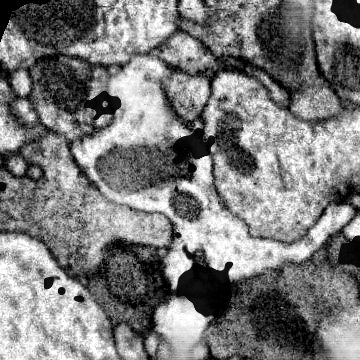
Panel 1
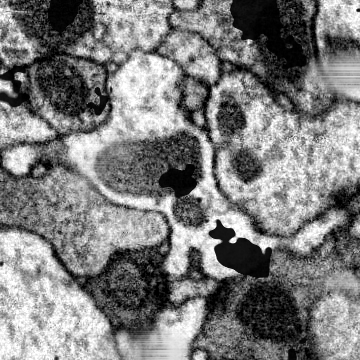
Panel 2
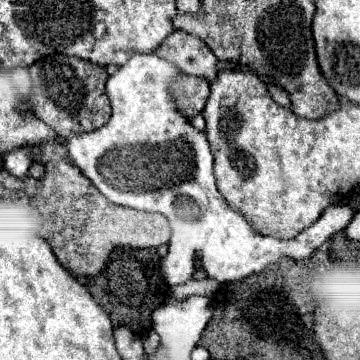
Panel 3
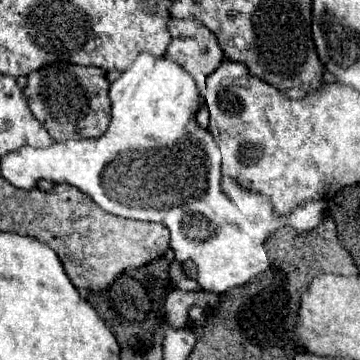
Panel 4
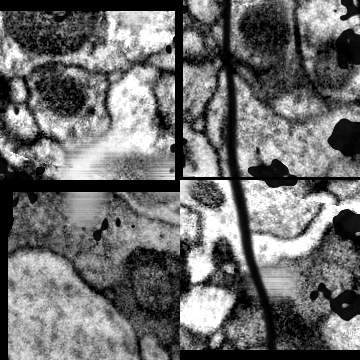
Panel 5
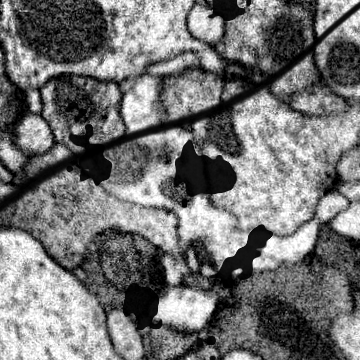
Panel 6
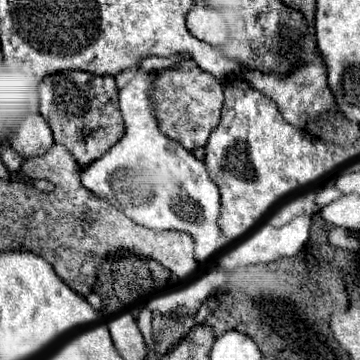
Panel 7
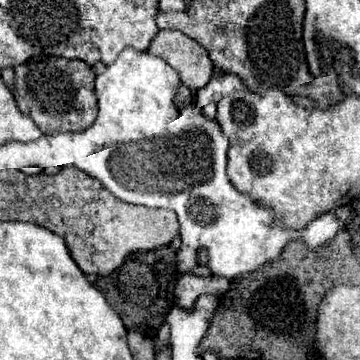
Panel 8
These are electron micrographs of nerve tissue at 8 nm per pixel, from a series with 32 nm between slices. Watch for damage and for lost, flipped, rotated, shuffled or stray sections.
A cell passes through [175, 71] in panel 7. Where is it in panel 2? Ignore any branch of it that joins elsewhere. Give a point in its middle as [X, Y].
[194, 92]

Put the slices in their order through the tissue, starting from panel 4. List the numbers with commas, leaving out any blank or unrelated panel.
4, 8, 2, 3, 1, 5, 6, 7

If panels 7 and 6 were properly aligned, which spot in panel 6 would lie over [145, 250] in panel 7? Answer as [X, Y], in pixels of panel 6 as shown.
[130, 225]

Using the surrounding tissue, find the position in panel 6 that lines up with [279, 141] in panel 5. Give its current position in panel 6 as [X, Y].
[294, 133]

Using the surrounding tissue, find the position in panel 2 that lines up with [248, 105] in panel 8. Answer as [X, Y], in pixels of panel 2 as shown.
[237, 108]

